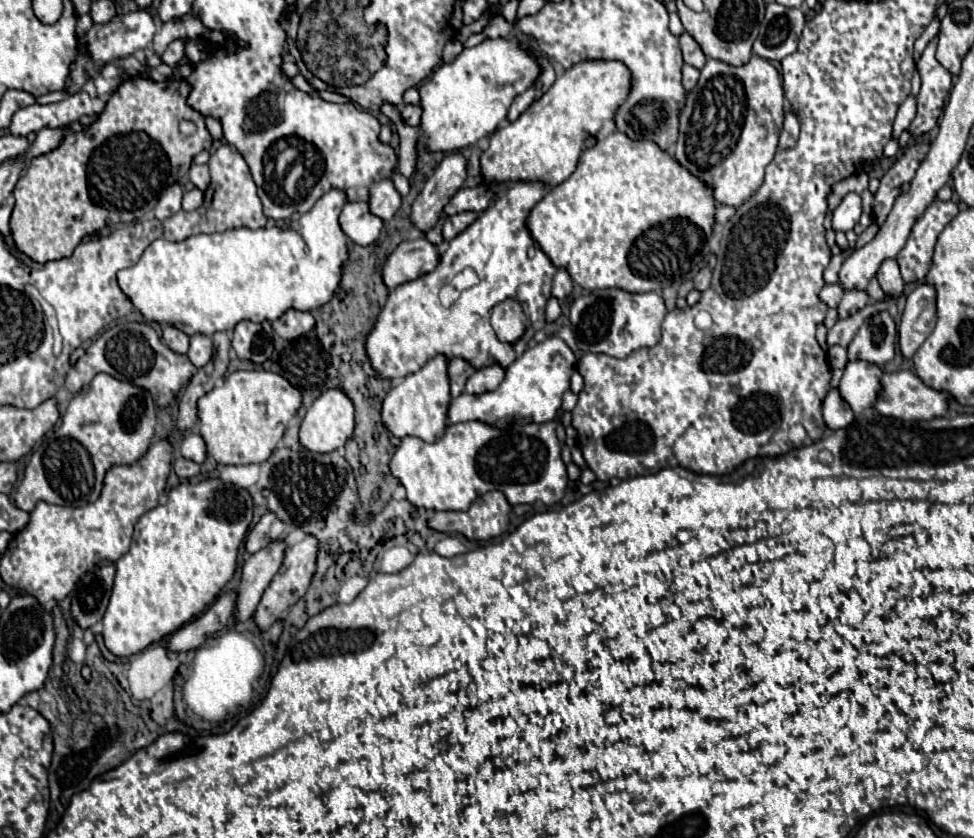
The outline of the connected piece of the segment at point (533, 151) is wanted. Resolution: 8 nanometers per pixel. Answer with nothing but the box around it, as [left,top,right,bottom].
[481,60,631,184]

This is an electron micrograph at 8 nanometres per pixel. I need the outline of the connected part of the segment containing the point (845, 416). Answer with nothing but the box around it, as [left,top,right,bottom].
[823,388,853,430]

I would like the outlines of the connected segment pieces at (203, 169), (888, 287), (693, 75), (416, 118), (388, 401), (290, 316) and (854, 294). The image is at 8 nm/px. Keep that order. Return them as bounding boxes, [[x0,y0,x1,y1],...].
[[189,164,209,190],[877,258,903,296],[683,64,699,92],[401,106,423,126],[383,356,451,442],[273,310,315,340],[837,290,869,318]]

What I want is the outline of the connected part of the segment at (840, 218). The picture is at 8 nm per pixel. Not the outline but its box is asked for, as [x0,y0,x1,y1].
[833,192,861,232]

